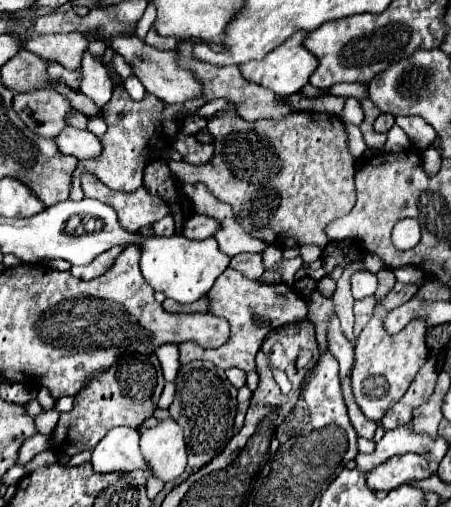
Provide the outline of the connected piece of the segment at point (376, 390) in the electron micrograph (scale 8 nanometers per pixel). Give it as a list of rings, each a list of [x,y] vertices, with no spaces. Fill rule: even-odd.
[[[372,316],[356,342],[356,366],[352,372],[352,388],[356,402],[366,418],[380,420],[410,388],[414,376],[428,358],[426,350],[426,322],[422,318],[410,320],[398,334],[390,336],[382,330],[380,318]]]

